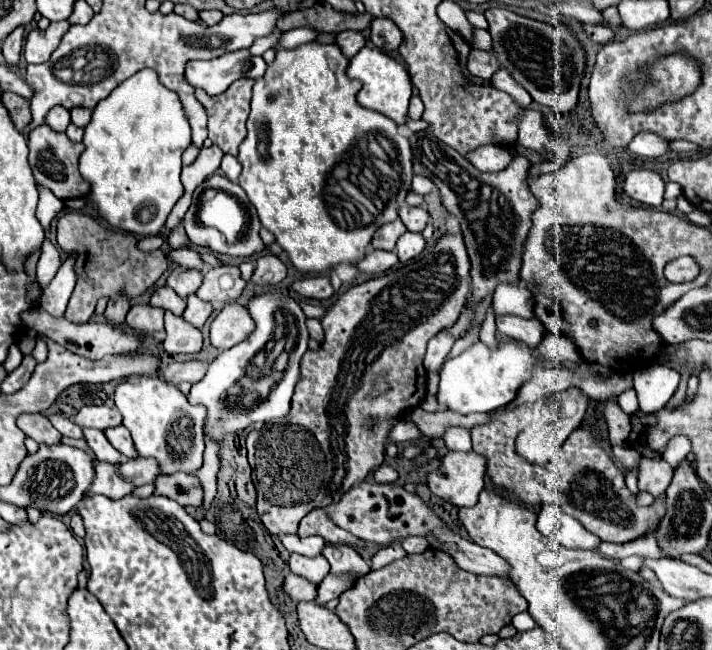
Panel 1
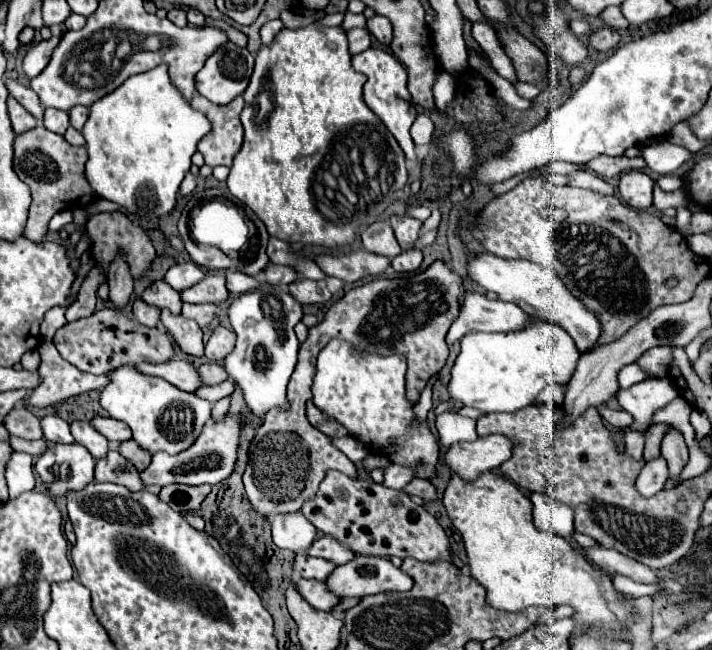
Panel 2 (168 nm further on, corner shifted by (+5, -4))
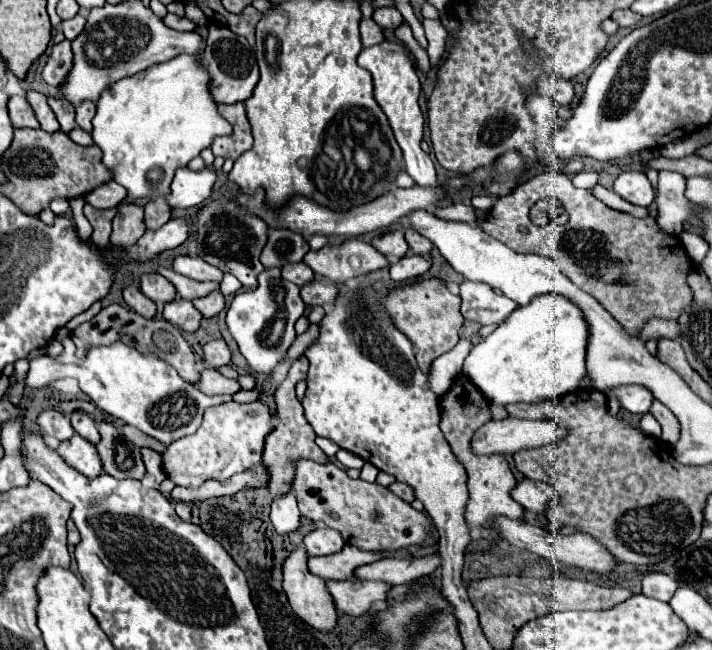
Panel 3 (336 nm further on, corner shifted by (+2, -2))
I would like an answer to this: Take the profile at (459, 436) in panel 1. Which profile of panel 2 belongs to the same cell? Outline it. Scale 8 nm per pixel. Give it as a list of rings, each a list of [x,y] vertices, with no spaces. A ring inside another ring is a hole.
[[[442,413],[436,417],[436,429],[440,435],[440,445],[450,447],[458,441],[474,441],[476,435],[476,421],[456,415],[456,413]]]

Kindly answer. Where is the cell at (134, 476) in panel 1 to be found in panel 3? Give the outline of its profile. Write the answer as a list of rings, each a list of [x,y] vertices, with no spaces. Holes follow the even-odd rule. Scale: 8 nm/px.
[[[229,401],[217,407],[211,407],[205,411],[203,423],[197,429],[197,433],[183,437],[179,441],[173,441],[165,449],[165,453],[161,455],[163,469],[175,485],[183,485],[183,487],[197,487],[211,479],[215,481],[229,479],[231,475],[243,473],[253,463],[261,461],[263,443],[271,429],[273,425],[271,425],[269,407],[263,405],[261,401],[253,401],[245,405]]]

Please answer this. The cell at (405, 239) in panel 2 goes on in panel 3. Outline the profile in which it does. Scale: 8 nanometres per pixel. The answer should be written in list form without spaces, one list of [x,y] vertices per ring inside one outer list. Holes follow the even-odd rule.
[[[409,227],[405,229],[405,241],[409,243],[411,251],[417,253],[417,255],[427,253],[427,251],[431,251],[431,247],[433,247],[433,243],[431,243],[427,237],[421,237],[421,233],[417,233],[415,229],[409,229]]]

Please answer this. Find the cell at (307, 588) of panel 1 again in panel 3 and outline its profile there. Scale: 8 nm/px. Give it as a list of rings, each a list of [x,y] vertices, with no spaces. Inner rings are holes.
[[[345,579],[345,581],[327,581],[327,589],[335,601],[335,609],[345,615],[363,615],[369,611],[371,603],[385,601],[385,591],[389,585],[379,581],[359,581],[359,579]]]

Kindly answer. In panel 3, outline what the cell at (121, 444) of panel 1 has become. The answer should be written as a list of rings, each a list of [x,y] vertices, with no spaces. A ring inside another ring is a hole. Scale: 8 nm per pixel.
[[[141,449],[141,455],[143,455],[143,463],[145,463],[147,473],[153,475],[157,483],[161,483],[167,477],[165,471],[161,469],[161,455],[153,449]]]

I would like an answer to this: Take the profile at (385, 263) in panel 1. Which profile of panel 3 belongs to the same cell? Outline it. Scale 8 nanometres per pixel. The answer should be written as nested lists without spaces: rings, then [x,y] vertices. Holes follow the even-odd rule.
[[[349,239],[339,247],[325,245],[319,251],[309,251],[303,261],[317,275],[323,275],[335,283],[367,275],[369,271],[377,271],[389,265],[389,259],[385,259],[383,253],[373,249],[371,243],[359,239]]]

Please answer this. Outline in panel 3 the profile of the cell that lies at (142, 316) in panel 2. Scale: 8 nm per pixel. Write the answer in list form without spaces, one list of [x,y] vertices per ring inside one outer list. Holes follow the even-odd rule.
[[[129,285],[129,287],[123,291],[123,299],[125,299],[125,303],[127,303],[135,313],[143,315],[145,319],[153,319],[155,313],[157,313],[155,303],[153,303],[149,297],[145,297],[145,295],[139,291],[137,285]]]

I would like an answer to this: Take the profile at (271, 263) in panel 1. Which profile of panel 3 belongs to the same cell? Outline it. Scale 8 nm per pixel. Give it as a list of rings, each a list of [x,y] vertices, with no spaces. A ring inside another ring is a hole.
[[[289,263],[289,265],[285,265],[283,269],[281,269],[281,275],[287,279],[287,281],[291,281],[291,283],[295,283],[295,285],[305,285],[305,283],[309,283],[309,281],[313,281],[313,271],[305,265],[305,263]]]

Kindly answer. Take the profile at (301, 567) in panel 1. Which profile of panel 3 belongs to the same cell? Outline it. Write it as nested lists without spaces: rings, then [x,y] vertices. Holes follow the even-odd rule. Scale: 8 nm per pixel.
[[[345,545],[341,553],[325,557],[309,557],[309,571],[323,579],[347,579],[353,575],[353,569],[377,561],[379,553],[367,553],[353,545]]]

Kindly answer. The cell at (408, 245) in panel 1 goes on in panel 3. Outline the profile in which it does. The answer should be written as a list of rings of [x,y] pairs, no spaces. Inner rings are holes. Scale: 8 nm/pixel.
[[[411,253],[411,255],[401,257],[397,263],[393,263],[389,273],[391,273],[391,279],[393,279],[393,281],[403,283],[403,281],[407,281],[407,279],[413,279],[413,277],[423,275],[429,267],[431,267],[429,259],[425,259],[423,255]]]

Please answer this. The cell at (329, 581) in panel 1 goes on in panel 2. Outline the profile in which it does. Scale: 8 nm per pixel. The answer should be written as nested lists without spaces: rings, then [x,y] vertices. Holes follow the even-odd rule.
[[[356,555],[350,563],[336,567],[326,583],[330,583],[330,591],[338,591],[338,595],[342,597],[366,597],[384,591],[410,591],[410,587],[414,585],[412,579],[402,569],[394,567],[388,559],[366,555]]]

